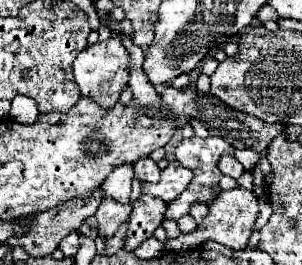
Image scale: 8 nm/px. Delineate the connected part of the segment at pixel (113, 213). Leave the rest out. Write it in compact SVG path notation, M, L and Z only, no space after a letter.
M104 198L94 214L98 220L98 236L102 240L112 238L114 230L118 230L118 226L122 226L122 222L128 220L130 212L132 212L130 204L120 204L110 198Z

